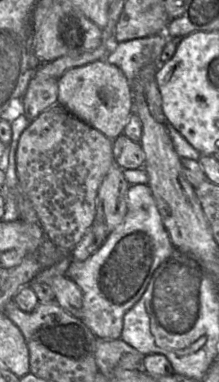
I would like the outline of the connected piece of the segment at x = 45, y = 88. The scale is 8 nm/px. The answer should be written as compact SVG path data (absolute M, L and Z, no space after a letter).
M35 74L29 81L24 93L23 105L24 115L32 122L43 111L57 104L58 98L58 79L40 78Z

